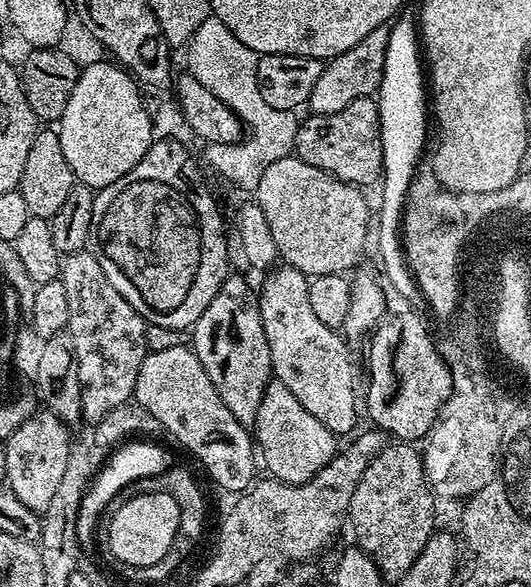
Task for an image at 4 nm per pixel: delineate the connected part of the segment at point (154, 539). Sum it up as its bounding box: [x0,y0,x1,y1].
[109,491,181,567]

